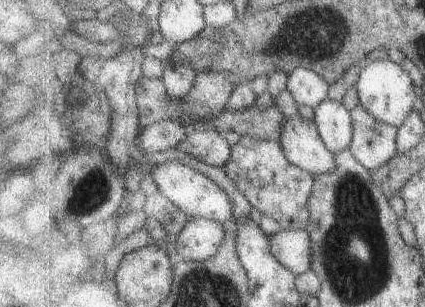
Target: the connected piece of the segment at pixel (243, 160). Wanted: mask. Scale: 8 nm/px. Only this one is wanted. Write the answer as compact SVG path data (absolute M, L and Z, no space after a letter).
M241 135L239 141L231 147L231 157L224 169L237 183L250 205L260 213L271 215L283 230L307 229L314 177L287 160L280 142Z

